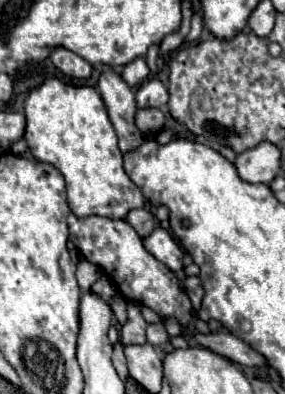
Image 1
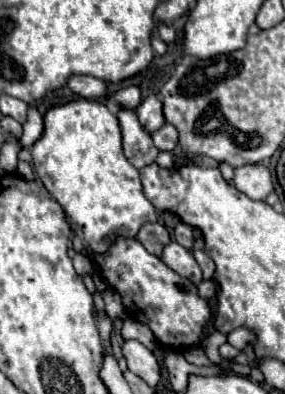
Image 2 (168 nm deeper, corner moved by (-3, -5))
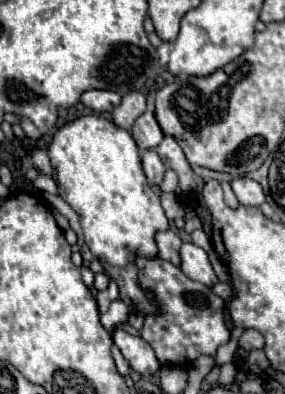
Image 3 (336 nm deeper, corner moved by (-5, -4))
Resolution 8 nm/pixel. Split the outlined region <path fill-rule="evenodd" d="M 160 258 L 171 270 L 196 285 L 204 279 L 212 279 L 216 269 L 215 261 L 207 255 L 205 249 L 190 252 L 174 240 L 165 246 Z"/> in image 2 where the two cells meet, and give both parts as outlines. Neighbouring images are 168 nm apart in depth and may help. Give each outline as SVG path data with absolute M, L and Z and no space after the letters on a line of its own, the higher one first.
M173 240L167 244L160 258L171 270L188 278L193 284L201 284L201 281L204 280L203 271L198 262L195 261L193 253L186 250L178 242Z
M205 249L203 250L195 250L192 252L195 257L195 261L198 262L201 270L203 271L203 278L205 280L212 279L215 273L215 261L207 255Z

